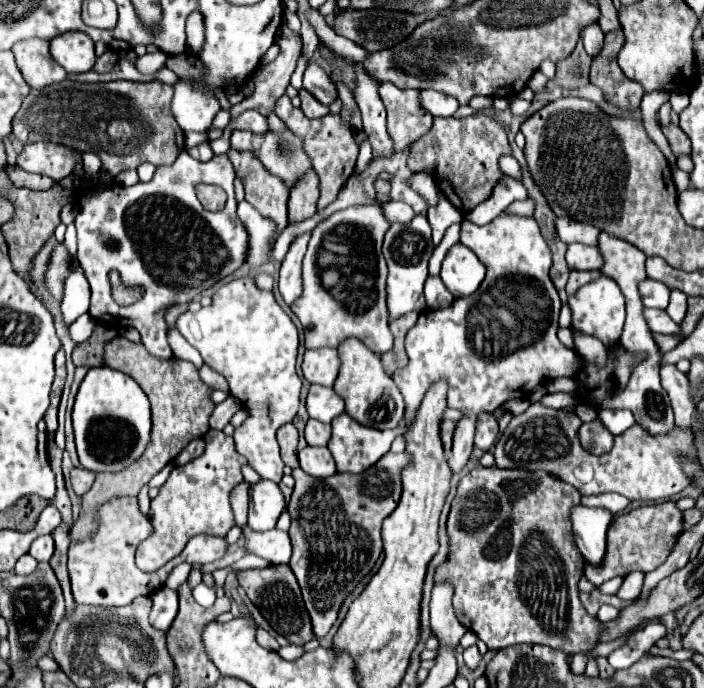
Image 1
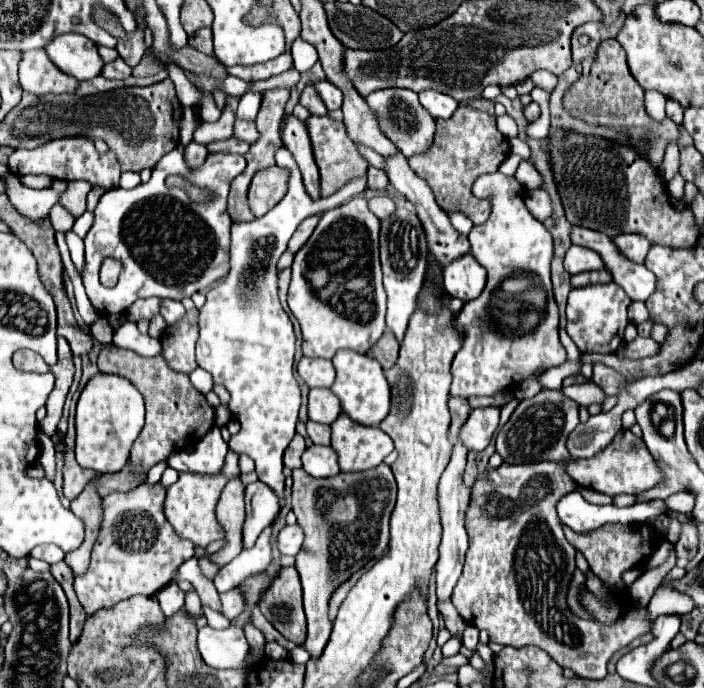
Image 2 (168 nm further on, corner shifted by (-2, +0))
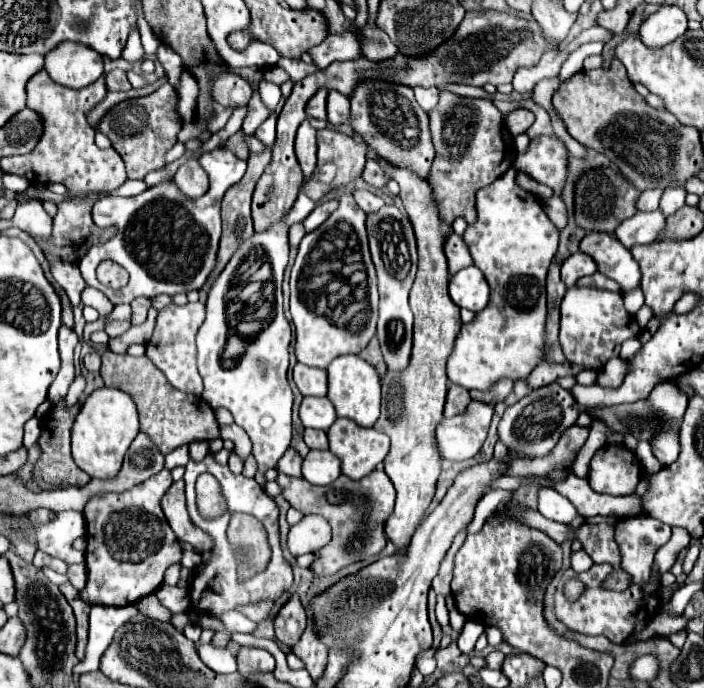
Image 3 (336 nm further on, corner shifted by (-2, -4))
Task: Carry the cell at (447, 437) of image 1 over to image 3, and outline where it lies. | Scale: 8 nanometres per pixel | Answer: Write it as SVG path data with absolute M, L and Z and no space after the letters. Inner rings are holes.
M450 384L448 396L446 396L446 406L444 406L444 416L450 418L450 416L456 416L456 414L464 412L468 402L470 402L468 390L458 386L458 384Z

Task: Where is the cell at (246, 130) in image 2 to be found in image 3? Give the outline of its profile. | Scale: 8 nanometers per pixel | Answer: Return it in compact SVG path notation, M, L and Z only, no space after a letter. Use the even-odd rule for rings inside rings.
M256 90L256 92L252 94L250 104L248 104L248 114L246 114L246 118L244 118L242 130L252 136L252 134L256 132L256 128L258 128L268 116L270 116L270 108L260 100L260 94L258 94L258 90Z

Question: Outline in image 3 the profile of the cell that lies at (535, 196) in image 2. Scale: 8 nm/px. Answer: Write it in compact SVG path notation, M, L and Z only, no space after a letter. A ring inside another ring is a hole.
M552 196L550 200L544 200L544 210L560 230L568 224L568 212L566 212L566 204L562 198Z

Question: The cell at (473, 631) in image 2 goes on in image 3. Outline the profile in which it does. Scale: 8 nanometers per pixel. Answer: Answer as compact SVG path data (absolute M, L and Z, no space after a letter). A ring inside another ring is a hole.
M468 620L468 622L464 624L464 630L460 632L460 636L458 636L458 640L456 640L460 652L466 654L466 652L474 650L474 644L476 644L476 640L478 640L478 636L480 636L482 632L484 632L484 626L482 626L480 622Z

